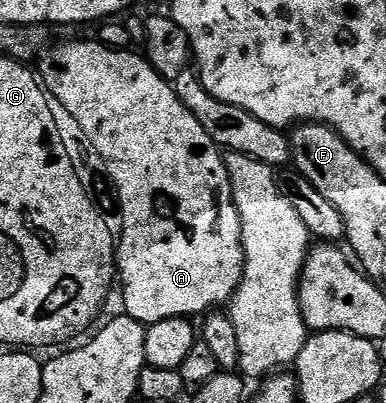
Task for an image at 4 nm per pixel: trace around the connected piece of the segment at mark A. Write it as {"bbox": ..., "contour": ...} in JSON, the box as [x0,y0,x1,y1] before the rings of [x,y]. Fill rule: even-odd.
{"bbox":[40,38,244,326],"contour":[[[90,38],[90,40],[66,40],[63,44],[57,44],[57,42],[51,43],[48,48],[50,56],[43,55],[42,60],[42,72],[40,71],[40,80],[43,85],[48,86],[48,92],[55,101],[58,100],[66,107],[66,112],[70,116],[74,116],[74,120],[78,124],[82,124],[82,132],[84,135],[90,138],[90,144],[94,148],[98,148],[98,156],[102,160],[106,160],[106,168],[110,171],[110,176],[114,179],[114,188],[118,191],[118,204],[122,207],[122,236],[120,232],[120,239],[116,244],[116,276],[120,281],[120,288],[122,284],[122,304],[124,307],[125,315],[131,316],[134,320],[138,320],[140,323],[147,326],[160,322],[161,320],[167,320],[168,318],[195,318],[194,316],[201,317],[203,314],[213,313],[221,306],[229,305],[230,301],[234,298],[234,291],[240,286],[242,281],[242,271],[244,270],[244,250],[242,249],[242,231],[240,230],[240,214],[236,210],[236,202],[234,201],[234,194],[232,192],[232,182],[230,181],[230,174],[226,169],[226,158],[223,149],[218,147],[218,143],[213,140],[208,134],[208,130],[204,130],[204,126],[200,126],[200,122],[196,122],[196,118],[185,108],[180,102],[180,98],[174,92],[174,86],[171,81],[163,78],[159,72],[146,61],[145,55],[139,54],[134,50],[123,50],[120,48],[110,48],[107,44],[98,43],[97,39]]]}

